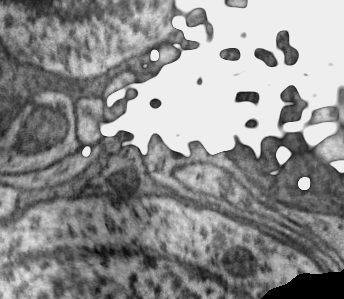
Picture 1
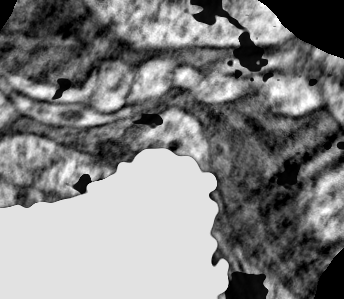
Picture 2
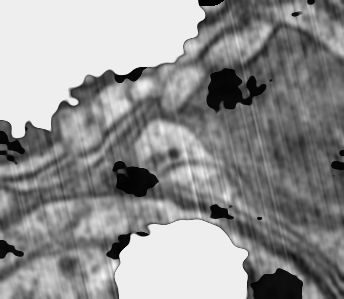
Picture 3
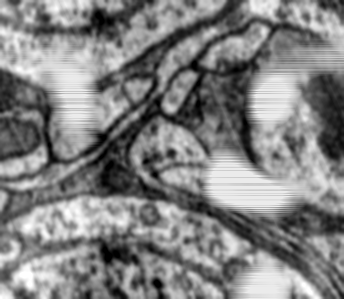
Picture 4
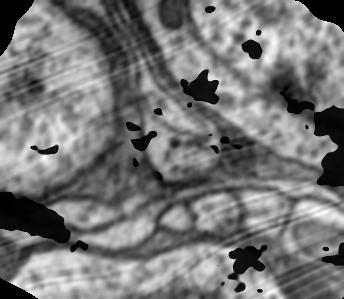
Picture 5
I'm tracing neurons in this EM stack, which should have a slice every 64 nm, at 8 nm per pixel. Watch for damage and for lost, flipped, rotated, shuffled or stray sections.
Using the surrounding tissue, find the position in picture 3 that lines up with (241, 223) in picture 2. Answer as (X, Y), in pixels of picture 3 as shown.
(268, 185)

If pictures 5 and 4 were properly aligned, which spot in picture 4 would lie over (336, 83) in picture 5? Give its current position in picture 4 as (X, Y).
(66, 279)

